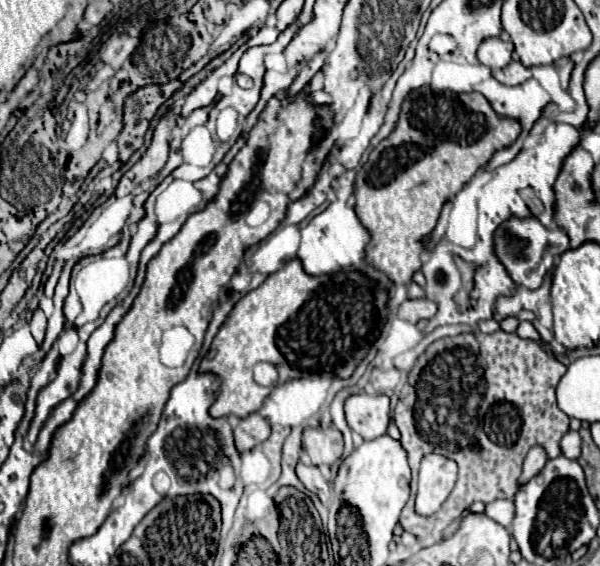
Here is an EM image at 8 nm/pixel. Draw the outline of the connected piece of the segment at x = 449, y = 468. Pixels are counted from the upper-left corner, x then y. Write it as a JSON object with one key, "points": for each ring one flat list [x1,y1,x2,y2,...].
{"points":[[427,454,421,460,415,510,420,515,434,514,449,496,457,480,458,466,439,454]]}

